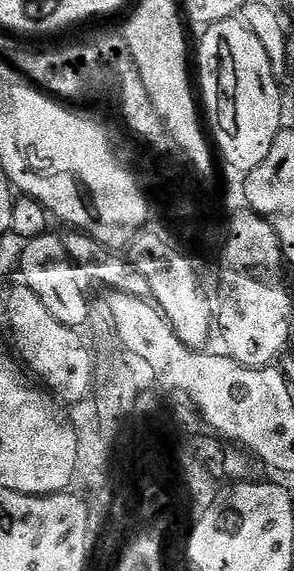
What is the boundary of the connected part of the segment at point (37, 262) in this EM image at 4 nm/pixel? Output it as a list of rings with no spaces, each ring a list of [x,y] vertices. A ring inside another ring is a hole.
[[[55,233],[39,235],[23,244],[24,252],[20,255],[20,275],[23,286],[28,287],[50,309],[54,321],[73,329],[83,328],[88,319],[88,295],[84,292],[84,283],[80,280],[81,272],[65,247],[65,240]]]

